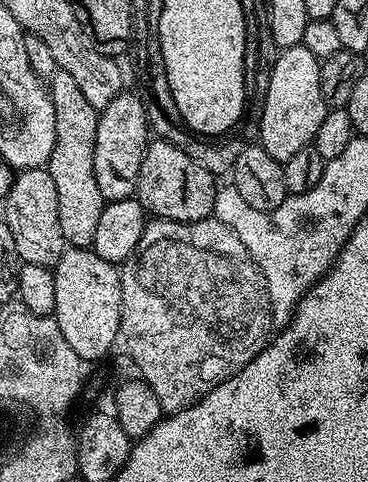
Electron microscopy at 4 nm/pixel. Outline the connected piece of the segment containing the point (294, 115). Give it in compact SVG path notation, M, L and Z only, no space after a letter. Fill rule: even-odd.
M296 44L290 48L280 49L276 55L277 61L269 72L269 85L265 88L265 105L261 108L259 143L263 150L267 150L267 154L271 154L271 158L284 162L291 159L294 154L299 154L299 150L312 145L327 109L323 102L323 90L319 90L321 61L315 58L315 54L311 54L311 50L307 50L301 44Z

